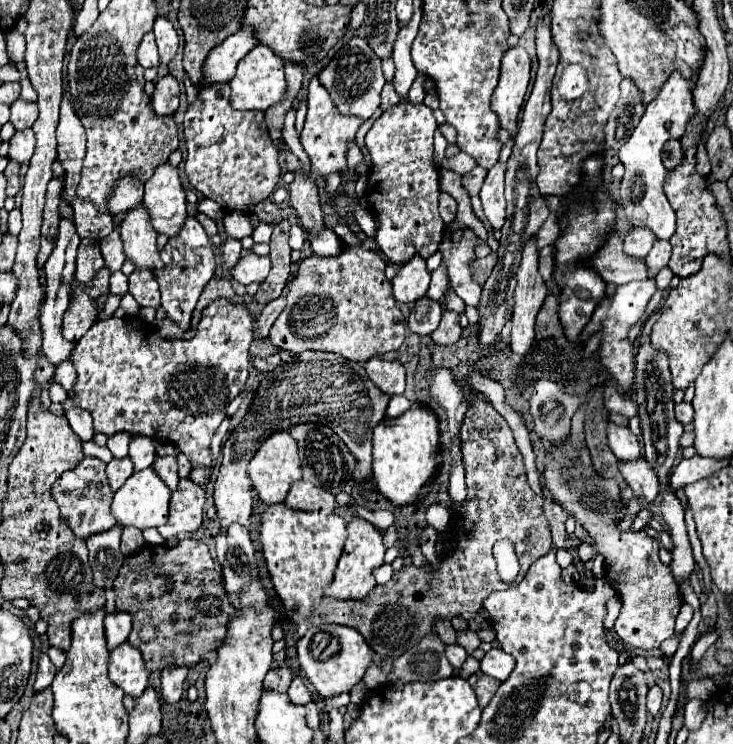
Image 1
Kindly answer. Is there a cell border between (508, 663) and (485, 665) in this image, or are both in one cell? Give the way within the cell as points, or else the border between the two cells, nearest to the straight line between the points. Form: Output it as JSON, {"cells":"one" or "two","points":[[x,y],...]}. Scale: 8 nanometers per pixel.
{"cells":"one","points":[[496,663]]}

